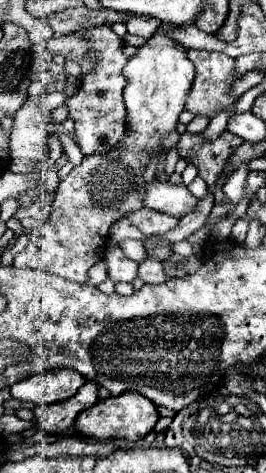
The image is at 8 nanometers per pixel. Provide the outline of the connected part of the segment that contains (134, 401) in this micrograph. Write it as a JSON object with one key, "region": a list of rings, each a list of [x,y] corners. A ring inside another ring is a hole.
{"region":[[[121,393],[117,397],[109,397],[109,399],[99,401],[91,409],[85,409],[75,421],[75,431],[77,431],[77,435],[99,439],[99,441],[105,441],[105,439],[139,441],[147,433],[153,431],[157,419],[159,419],[159,413],[157,413],[155,405],[151,405],[143,395],[139,395],[139,393]]]}

